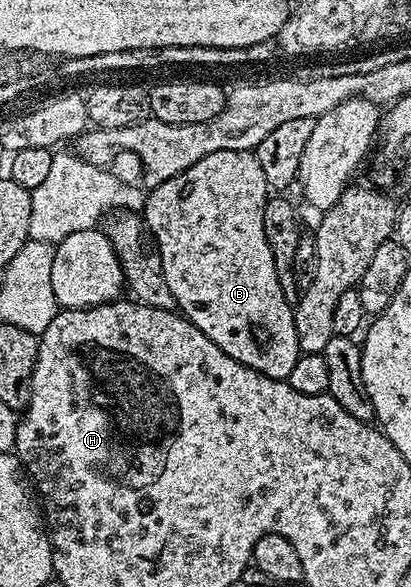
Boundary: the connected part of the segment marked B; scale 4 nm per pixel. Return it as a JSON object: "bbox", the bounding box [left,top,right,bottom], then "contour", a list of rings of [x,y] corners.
{"bbox":[144,150,300,379],"contour":[[[249,150],[240,152],[212,152],[212,156],[204,156],[204,160],[196,160],[192,168],[172,176],[172,180],[164,180],[164,184],[153,187],[145,195],[144,225],[150,234],[154,233],[153,245],[156,247],[157,261],[162,265],[162,274],[168,282],[168,287],[175,297],[176,307],[216,348],[220,348],[232,360],[252,368],[269,378],[289,379],[292,367],[296,364],[300,353],[296,340],[296,324],[294,323],[294,306],[286,299],[282,291],[283,279],[280,277],[276,264],[272,260],[272,248],[268,248],[268,240],[264,236],[264,204],[268,197],[268,187],[264,180],[264,172],[260,168],[257,153]]]}

